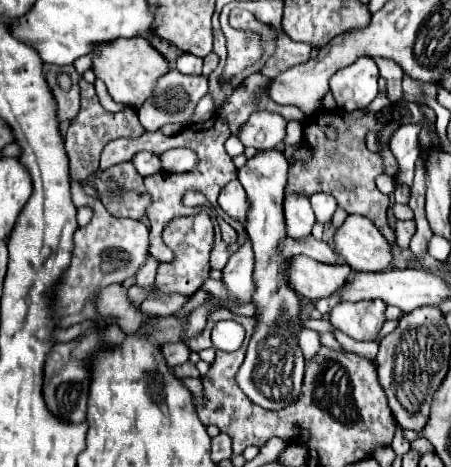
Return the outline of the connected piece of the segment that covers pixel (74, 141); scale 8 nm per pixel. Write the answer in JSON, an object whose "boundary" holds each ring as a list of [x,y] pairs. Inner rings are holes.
{"boundary":[[[84,80],[80,82],[80,94],[82,94],[82,108],[80,108],[80,114],[76,116],[74,122],[70,122],[70,128],[68,128],[68,134],[66,134],[66,154],[70,158],[70,174],[80,180],[80,182],[86,182],[86,178],[90,178],[92,174],[98,172],[98,160],[100,160],[100,152],[102,148],[116,140],[116,138],[134,138],[134,136],[142,136],[144,134],[144,128],[138,120],[138,114],[134,114],[134,108],[126,108],[124,104],[116,104],[110,94],[106,92],[106,86],[102,80],[96,80],[94,86],[96,86],[96,92],[92,86],[86,86],[84,90]],[[100,98],[100,102],[98,102]],[[106,110],[120,110],[120,112],[106,112]]]}

